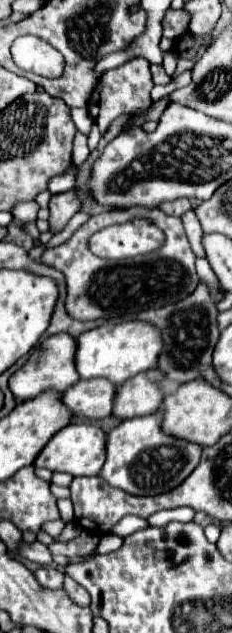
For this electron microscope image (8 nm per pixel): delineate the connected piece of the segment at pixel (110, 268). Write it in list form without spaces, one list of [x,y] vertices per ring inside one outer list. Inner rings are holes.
[[[132,208],[132,210],[110,210],[98,216],[92,216],[86,224],[80,226],[80,230],[76,230],[76,234],[68,242],[46,250],[40,262],[64,274],[66,278],[64,306],[74,320],[116,318],[116,314],[126,316],[126,314],[136,314],[148,308],[162,308],[166,304],[176,304],[184,300],[198,286],[198,276],[194,268],[196,256],[186,238],[182,220],[176,216],[168,216],[162,210]],[[134,216],[146,216],[164,230],[166,234],[164,248],[160,248],[158,252],[150,256],[140,256],[132,260],[102,260],[90,252],[88,240],[92,234],[96,234],[104,226],[126,222]]]

